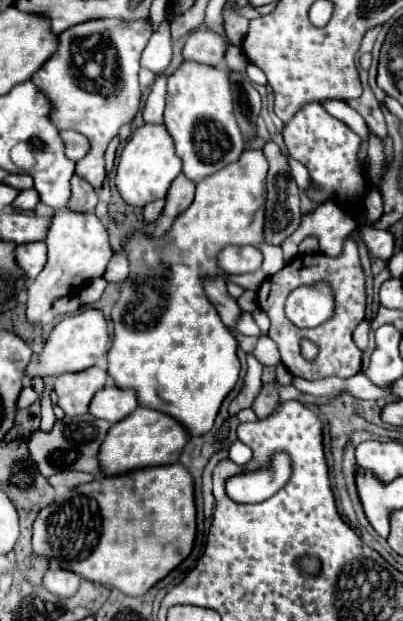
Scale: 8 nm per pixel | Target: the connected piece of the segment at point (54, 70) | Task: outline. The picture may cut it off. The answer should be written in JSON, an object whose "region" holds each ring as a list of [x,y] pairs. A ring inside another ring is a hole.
{"region":[[[98,18],[76,24],[58,34],[56,52],[30,78],[52,102],[52,124],[60,130],[76,130],[90,140],[88,154],[76,162],[76,174],[84,176],[84,180],[88,180],[94,188],[100,188],[106,178],[104,152],[108,142],[118,134],[122,124],[132,122],[140,108],[140,54],[146,48],[152,32],[154,24],[150,18]],[[98,78],[100,88],[96,88]]]}

